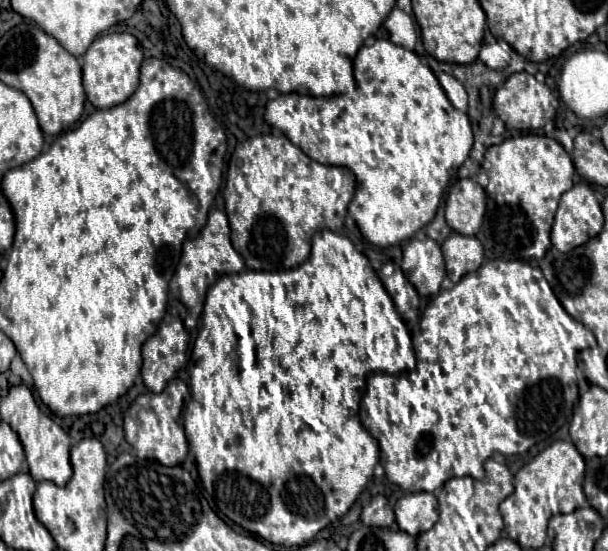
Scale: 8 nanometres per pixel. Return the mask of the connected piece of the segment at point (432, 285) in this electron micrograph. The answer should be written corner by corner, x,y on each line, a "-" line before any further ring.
428,237
408,241
404,245
402,271
422,297
438,295
440,283
446,275
444,257
438,243

